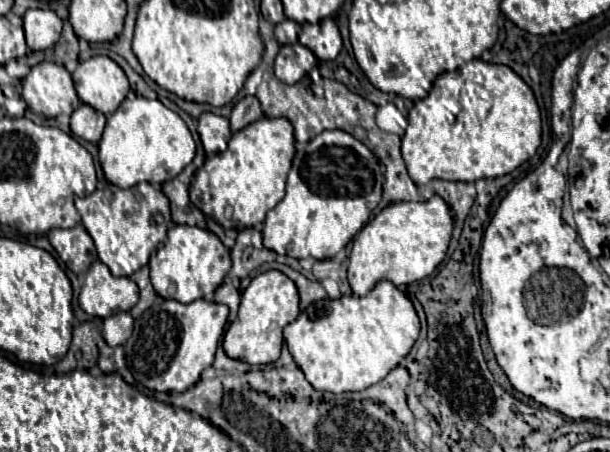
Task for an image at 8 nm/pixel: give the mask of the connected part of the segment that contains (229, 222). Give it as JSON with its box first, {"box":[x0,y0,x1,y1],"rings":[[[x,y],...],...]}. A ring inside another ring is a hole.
{"box":[190,118,295,230],"rings":[[[261,118],[233,134],[229,148],[209,156],[190,185],[190,200],[223,228],[243,230],[257,226],[285,196],[287,174],[295,154],[293,126],[283,118]]]}

